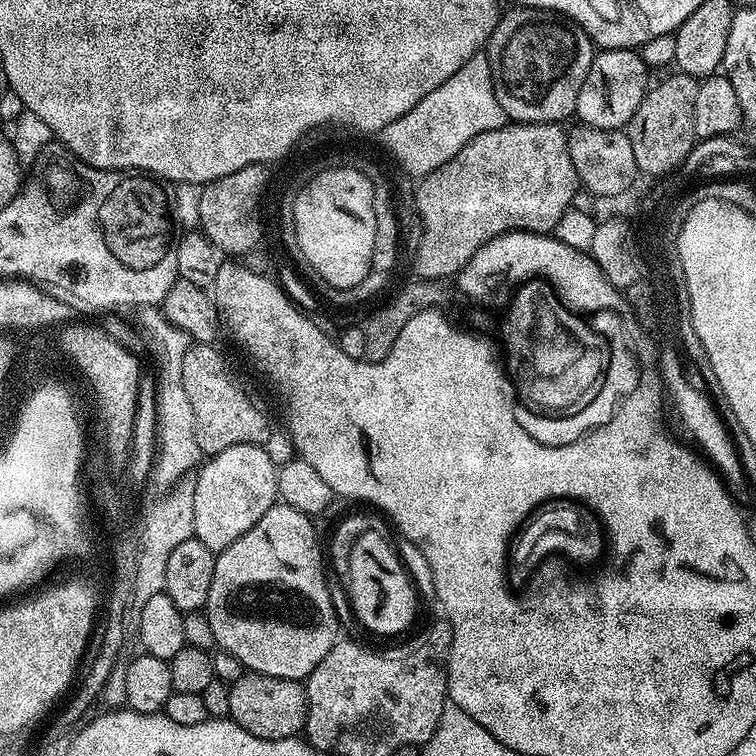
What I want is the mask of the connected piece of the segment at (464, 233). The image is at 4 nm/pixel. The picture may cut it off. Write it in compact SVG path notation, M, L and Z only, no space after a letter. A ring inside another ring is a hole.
M509 122L502 125L498 130L486 130L486 134L478 134L470 142L466 142L466 146L462 146L462 150L458 150L458 154L454 154L454 158L450 158L450 162L440 164L436 169L428 173L426 182L424 182L424 188L421 188L420 206L421 212L424 213L424 218L427 221L427 235L424 236L423 247L420 249L420 272L440 282L445 279L443 276L455 277L464 269L466 262L470 262L470 258L474 258L474 254L481 246L494 238L498 238L504 232L555 233L558 226L558 218L562 218L562 214L566 214L566 210L573 207L575 200L572 199L576 196L576 188L578 189L578 181L576 179L576 171L574 170L574 162L570 162L568 133L560 124L521 124L519 122Z

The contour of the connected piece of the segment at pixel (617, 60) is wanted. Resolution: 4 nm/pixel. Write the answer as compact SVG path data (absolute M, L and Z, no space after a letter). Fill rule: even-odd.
M605 48L595 57L594 67L586 74L582 90L578 90L576 116L579 123L595 128L623 129L634 118L634 110L642 106L642 98L650 87L650 70L642 62L639 51L630 48Z

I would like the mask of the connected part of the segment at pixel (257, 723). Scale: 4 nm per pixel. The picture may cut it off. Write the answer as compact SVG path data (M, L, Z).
M245 671L242 678L238 678L230 685L230 710L228 716L242 730L254 734L254 738L263 740L281 740L291 736L299 737L304 731L306 714L308 713L308 690L301 681L290 678L274 678L270 674Z

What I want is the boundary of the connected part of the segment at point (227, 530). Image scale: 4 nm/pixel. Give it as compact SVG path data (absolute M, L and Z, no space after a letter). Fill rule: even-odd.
M258 444L230 446L230 450L222 450L207 463L195 473L194 536L218 554L230 546L230 542L242 538L242 534L277 503L277 468Z

